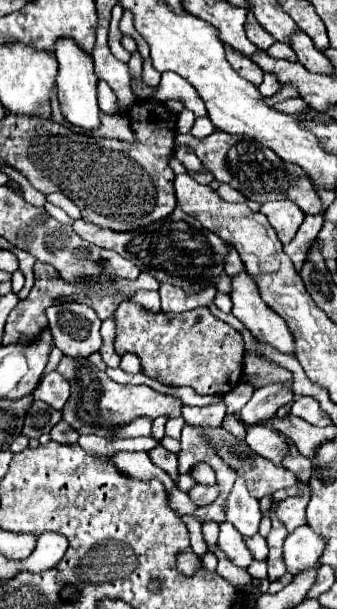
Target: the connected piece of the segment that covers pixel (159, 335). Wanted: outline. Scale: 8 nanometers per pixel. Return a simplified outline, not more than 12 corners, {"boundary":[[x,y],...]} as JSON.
{"boundary":[[205,306],[115,310],[115,352],[165,386],[223,396],[243,336]]}

